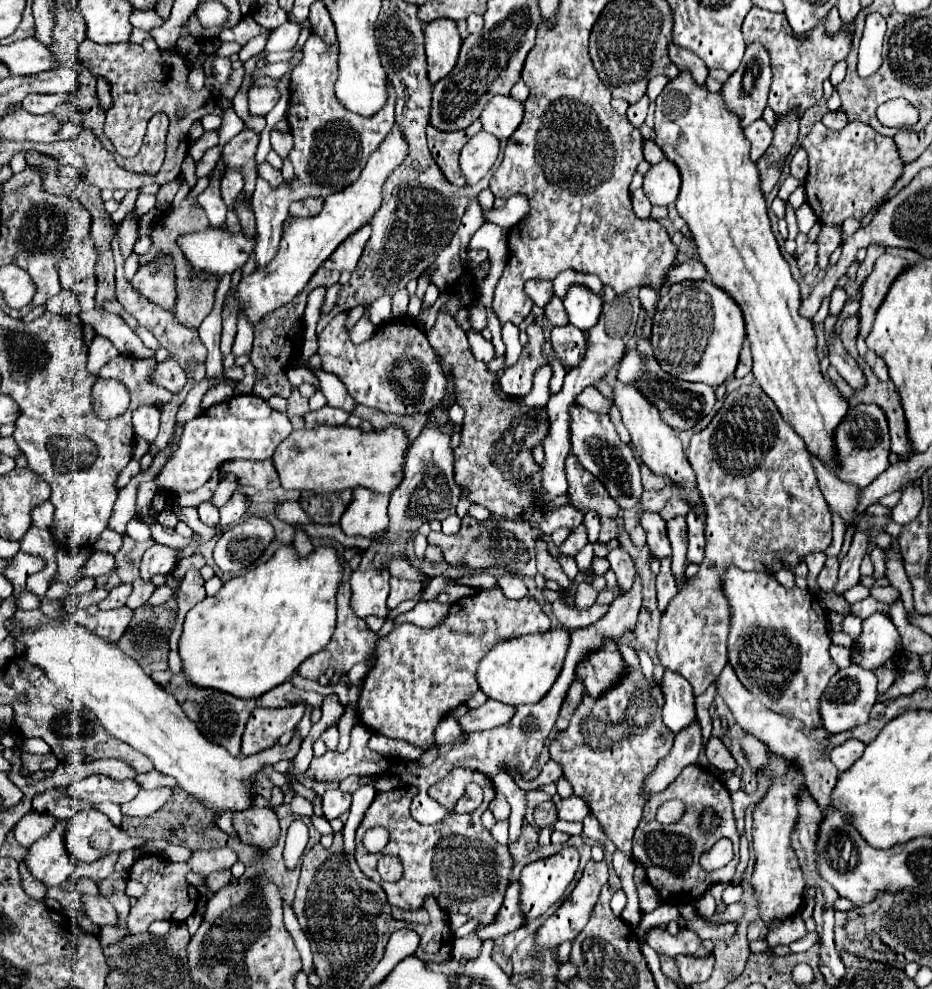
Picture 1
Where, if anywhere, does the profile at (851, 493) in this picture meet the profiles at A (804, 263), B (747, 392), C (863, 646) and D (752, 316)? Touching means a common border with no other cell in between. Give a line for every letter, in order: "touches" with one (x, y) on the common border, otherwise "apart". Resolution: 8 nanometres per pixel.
A: apart
B: touches (818, 483)
C: apart
D: touches (822, 461)

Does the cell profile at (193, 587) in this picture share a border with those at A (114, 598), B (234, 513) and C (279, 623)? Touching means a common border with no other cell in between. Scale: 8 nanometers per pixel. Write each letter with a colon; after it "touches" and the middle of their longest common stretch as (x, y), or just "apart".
A: apart
B: apart
C: touches (179, 637)

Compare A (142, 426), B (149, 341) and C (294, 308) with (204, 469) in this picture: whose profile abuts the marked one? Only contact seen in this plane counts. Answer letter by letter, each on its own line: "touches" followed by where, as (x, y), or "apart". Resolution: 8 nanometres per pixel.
A: apart
B: apart
C: touches (259, 396)

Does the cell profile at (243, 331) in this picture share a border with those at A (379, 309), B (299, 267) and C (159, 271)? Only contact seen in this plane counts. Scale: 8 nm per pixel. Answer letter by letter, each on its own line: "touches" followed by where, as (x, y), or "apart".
A: apart
B: touches (246, 317)
C: apart

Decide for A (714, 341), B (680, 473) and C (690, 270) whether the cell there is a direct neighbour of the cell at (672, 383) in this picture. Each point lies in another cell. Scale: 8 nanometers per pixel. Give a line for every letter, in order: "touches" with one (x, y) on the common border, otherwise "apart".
A: touches (678, 377)
B: touches (646, 398)
C: apart

